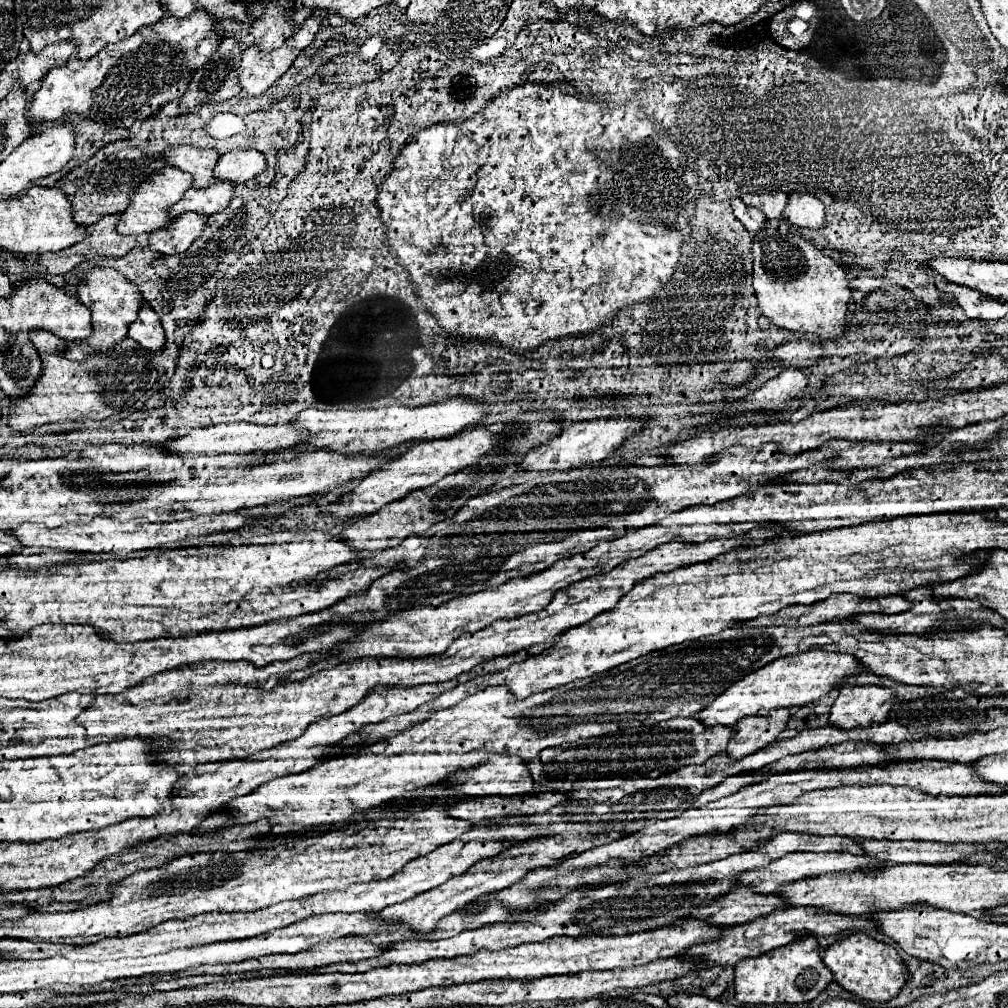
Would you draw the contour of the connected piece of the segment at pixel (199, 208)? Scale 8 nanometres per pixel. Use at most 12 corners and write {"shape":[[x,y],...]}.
{"shape":[[235,185],[191,187],[167,209],[169,217],[187,211],[213,215],[229,205]]}

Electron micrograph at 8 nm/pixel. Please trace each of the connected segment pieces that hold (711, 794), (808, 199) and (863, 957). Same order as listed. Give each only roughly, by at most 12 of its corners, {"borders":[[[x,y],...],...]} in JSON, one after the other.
{"borders":[[[747,773],[727,777],[703,791],[695,805],[705,805],[737,793],[753,781]],[[791,193],[783,213],[793,225],[821,229],[821,201]],[[851,933],[823,953],[835,981],[867,1001],[907,981],[895,947]]]}

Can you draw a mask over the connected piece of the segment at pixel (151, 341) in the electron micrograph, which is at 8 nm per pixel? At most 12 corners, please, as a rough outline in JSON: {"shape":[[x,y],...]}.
{"shape":[[143,301],[127,337],[151,355],[165,345],[157,313]]}

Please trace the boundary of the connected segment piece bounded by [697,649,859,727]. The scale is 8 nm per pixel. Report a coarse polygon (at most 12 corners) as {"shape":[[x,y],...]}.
{"shape":[[853,655],[779,657],[729,685],[697,719],[803,707],[857,673]]}

